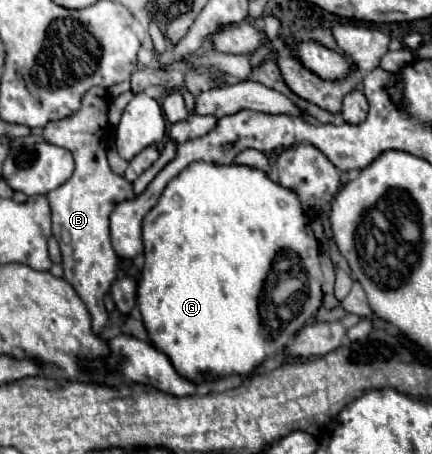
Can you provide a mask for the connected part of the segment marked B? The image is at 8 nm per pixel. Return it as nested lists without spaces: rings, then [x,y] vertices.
[[[91,89],[91,93],[83,97],[79,113],[65,117],[63,121],[51,121],[43,129],[43,137],[47,143],[69,149],[75,159],[75,171],[71,179],[65,181],[59,189],[47,193],[47,201],[53,217],[53,237],[59,241],[63,255],[63,277],[73,285],[81,301],[87,305],[93,333],[101,335],[109,317],[105,309],[103,319],[103,299],[119,271],[119,255],[115,253],[109,239],[109,217],[115,205],[135,197],[133,185],[127,179],[115,175],[107,163],[107,89]]]

